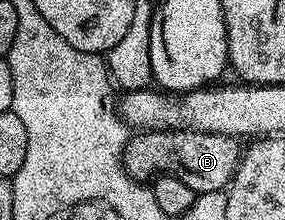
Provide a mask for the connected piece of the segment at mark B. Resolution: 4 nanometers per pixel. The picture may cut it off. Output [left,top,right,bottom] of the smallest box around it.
[123,131,241,193]

